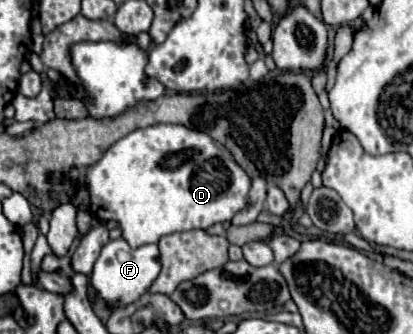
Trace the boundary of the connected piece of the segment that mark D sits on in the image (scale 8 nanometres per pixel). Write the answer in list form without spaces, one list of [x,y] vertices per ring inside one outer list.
[[[152,125],[136,129],[114,143],[96,165],[86,169],[92,215],[100,219],[116,219],[122,229],[122,239],[130,247],[158,243],[160,237],[176,231],[206,229],[214,223],[230,221],[238,211],[248,207],[250,183],[252,179],[248,173],[232,159],[232,153],[222,143],[216,143],[216,139],[204,131],[188,129],[184,125]]]

